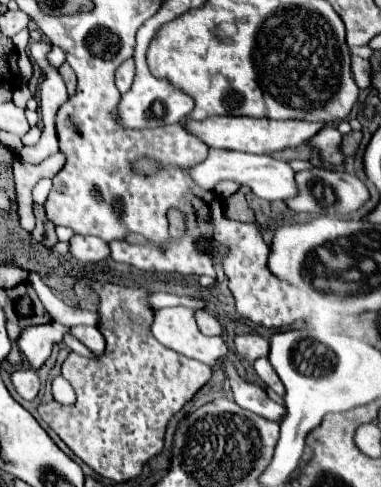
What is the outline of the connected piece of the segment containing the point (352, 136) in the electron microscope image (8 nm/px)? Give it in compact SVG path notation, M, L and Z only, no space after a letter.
M350 131L348 135L344 135L344 137L342 137L340 151L342 151L346 157L354 155L354 153L356 153L356 149L358 149L358 145L360 145L360 141L362 141L362 131Z

